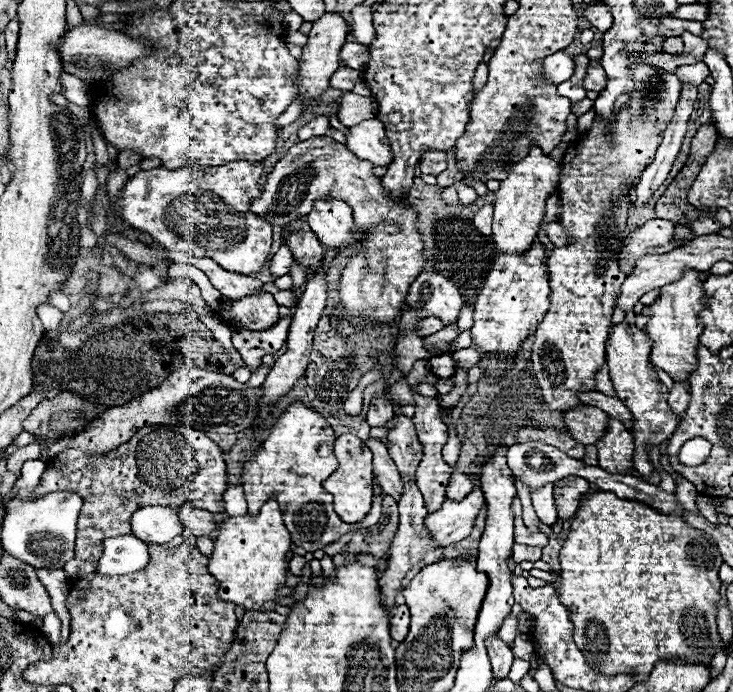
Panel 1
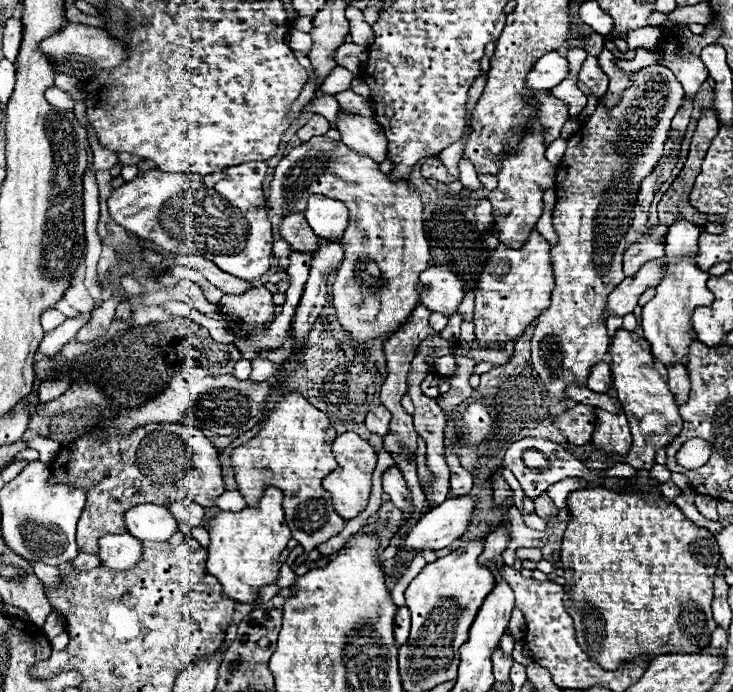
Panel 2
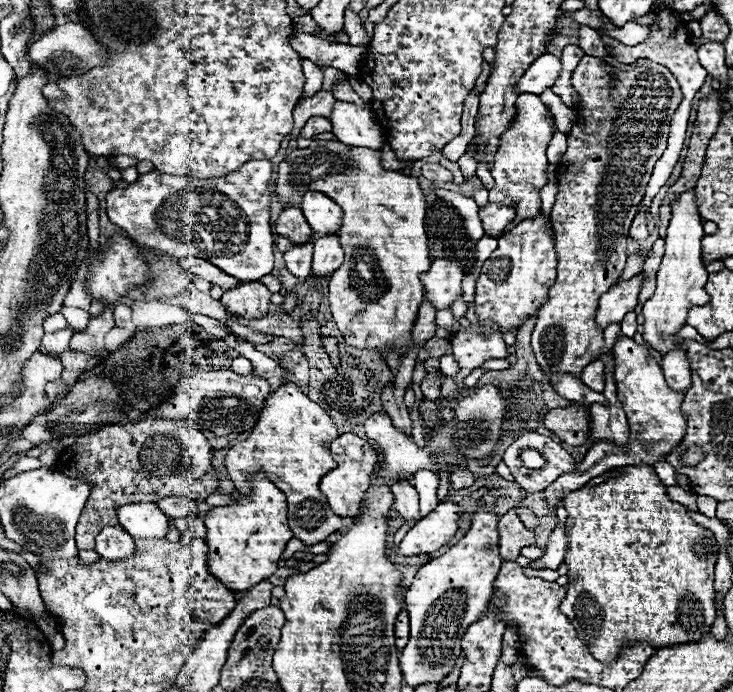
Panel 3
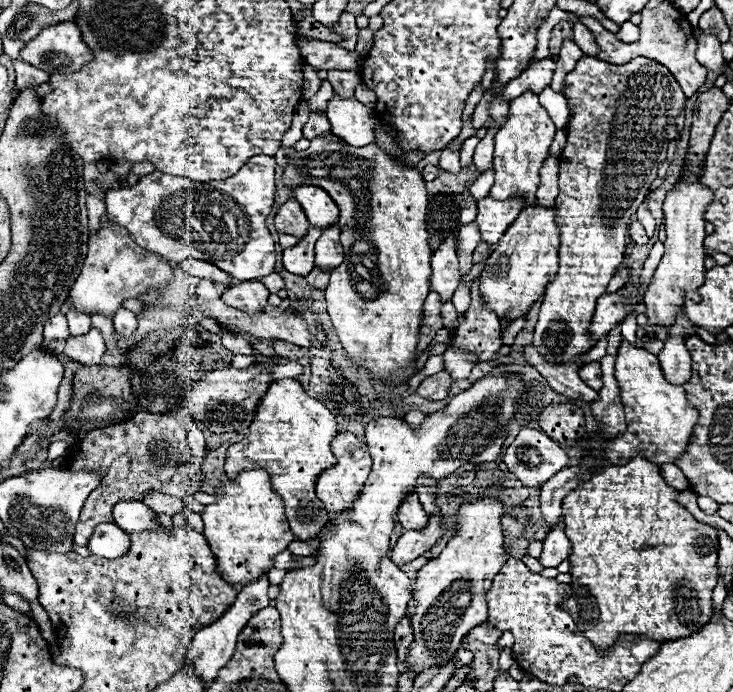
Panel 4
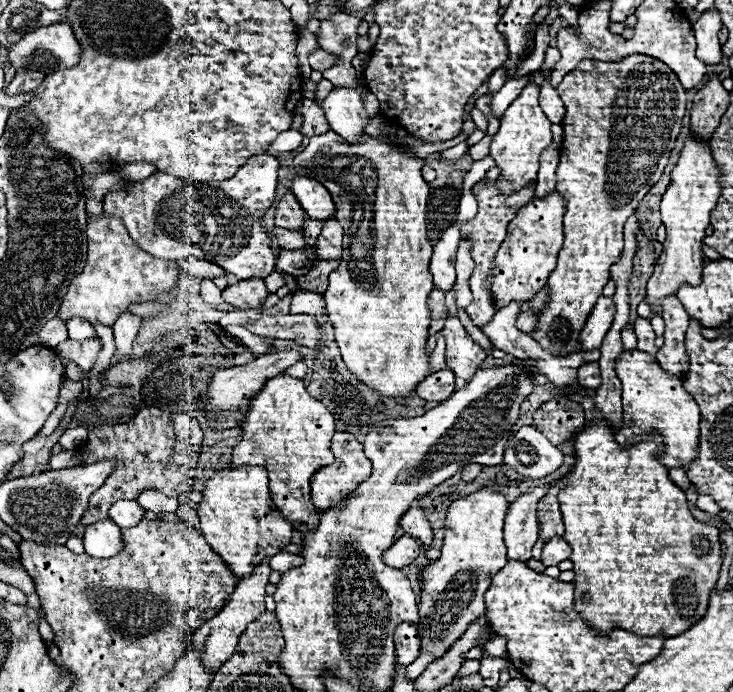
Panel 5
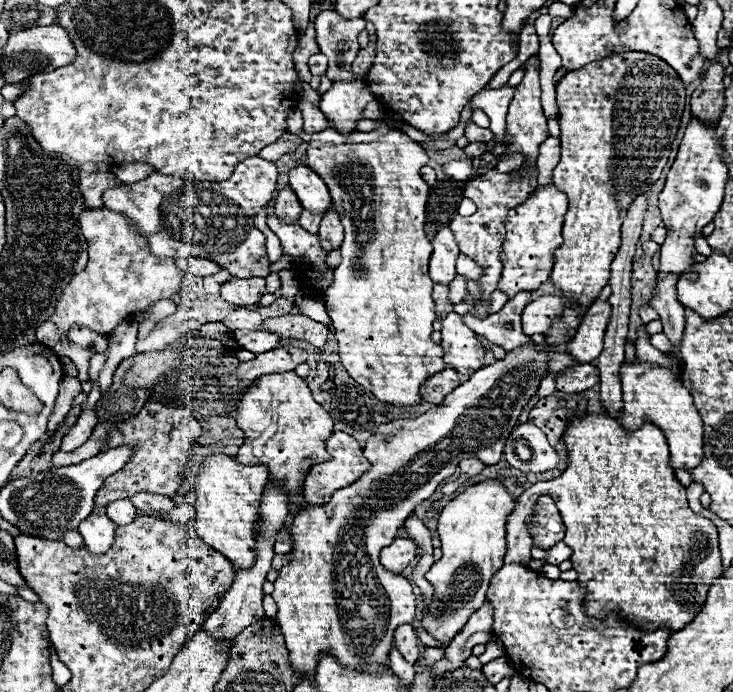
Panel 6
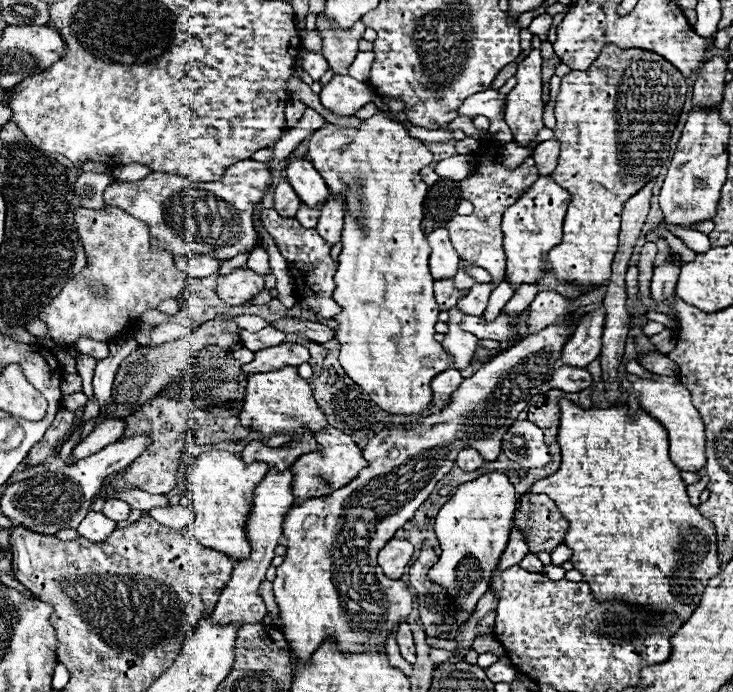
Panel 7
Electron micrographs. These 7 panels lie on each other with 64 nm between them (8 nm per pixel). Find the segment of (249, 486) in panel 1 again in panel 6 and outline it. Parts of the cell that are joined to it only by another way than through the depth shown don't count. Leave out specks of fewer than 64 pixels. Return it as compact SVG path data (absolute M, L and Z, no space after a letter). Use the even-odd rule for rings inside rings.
M294 372L280 376L260 376L258 382L242 396L238 406L238 428L244 430L246 442L238 448L236 460L240 464L266 464L270 478L278 480L288 496L290 514L298 514L308 506L302 496L302 486L312 464L330 460L326 440L334 432L330 414L312 398L304 378Z

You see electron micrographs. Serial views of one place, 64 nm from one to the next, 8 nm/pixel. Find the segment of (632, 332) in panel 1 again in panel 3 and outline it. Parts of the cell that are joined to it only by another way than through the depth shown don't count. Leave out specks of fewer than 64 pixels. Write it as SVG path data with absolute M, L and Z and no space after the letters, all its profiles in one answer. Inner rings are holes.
M620 334L620 338L616 340L616 344L612 348L612 356L614 356L614 380L616 380L618 400L622 402L622 408L624 408L624 412L628 416L628 424L630 424L630 440L622 450L614 444L596 442L578 466L580 476L576 476L576 474L560 476L554 484L550 484L550 488L546 492L546 502L548 502L550 510L556 510L558 496L564 496L570 490L582 488L588 480L604 474L608 468L632 466L632 464L652 466L652 464L664 460L666 454L674 448L674 444L680 444L682 434L686 432L686 418L680 412L680 404L682 404L684 396L668 388L664 374L662 374L660 366L656 364L656 360L650 356L650 350L646 348L646 344L644 342L638 344L634 338Z

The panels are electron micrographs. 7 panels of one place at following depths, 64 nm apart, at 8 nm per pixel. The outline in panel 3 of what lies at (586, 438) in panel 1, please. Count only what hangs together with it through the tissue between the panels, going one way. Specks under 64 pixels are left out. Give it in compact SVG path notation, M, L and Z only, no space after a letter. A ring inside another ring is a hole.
M574 404L568 408L558 408L548 412L544 424L562 438L562 442L570 446L580 446L588 440L590 426L588 426L588 412L586 406Z

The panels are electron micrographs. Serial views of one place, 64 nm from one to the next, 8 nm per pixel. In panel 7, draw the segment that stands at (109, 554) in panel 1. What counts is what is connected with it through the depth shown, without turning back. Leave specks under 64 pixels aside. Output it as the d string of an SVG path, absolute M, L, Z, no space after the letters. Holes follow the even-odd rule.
M88 512L78 526L78 534L90 542L104 542L116 528L116 522L102 516L102 512Z

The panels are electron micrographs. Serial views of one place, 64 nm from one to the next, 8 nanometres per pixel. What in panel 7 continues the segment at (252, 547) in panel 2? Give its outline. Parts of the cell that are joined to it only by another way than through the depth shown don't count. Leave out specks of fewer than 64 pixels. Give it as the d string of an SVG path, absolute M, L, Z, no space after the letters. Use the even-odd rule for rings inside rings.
M210 450L196 458L190 468L190 490L194 508L194 534L200 544L224 552L230 558L244 560L250 556L250 542L246 540L246 522L252 510L254 488L266 476L268 464L244 464L238 454L226 450Z

